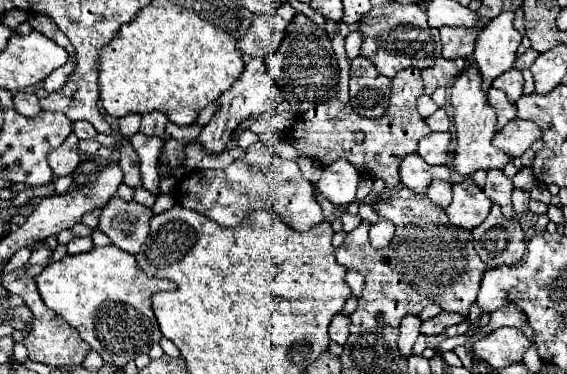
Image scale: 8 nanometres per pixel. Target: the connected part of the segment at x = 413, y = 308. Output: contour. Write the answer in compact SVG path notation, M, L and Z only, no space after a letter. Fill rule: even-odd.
M405 187L381 193L373 201L373 209L379 217L385 217L395 225L395 235L393 235L391 243L385 249L373 249L369 243L369 235L367 235L369 221L361 221L361 225L357 229L347 233L343 245L337 249L337 263L345 265L349 269L355 269L365 277L365 287L361 291L359 305L353 311L353 315L349 315L351 317L351 327L349 327L351 333L371 331L375 327L375 323L381 323L387 327L399 327L399 323L405 315L419 315L421 309L431 303L439 305L443 311L451 311L451 313L459 313L463 317L467 317L469 307L477 301L481 279L483 279L485 271L489 269L479 259L479 255L473 251L471 231L457 231L457 227L453 227L449 223L443 207L437 207L427 195L411 193ZM377 313L383 313L383 317L377 319L375 317Z

